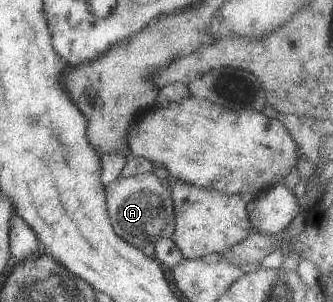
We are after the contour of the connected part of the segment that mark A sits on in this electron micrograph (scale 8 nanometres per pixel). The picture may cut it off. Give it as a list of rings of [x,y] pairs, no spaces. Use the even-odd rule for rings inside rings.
[[[154,172],[114,179],[105,187],[107,211],[116,234],[137,245],[146,256],[155,257],[155,245],[162,238],[171,238],[175,232],[175,207],[171,190]]]

